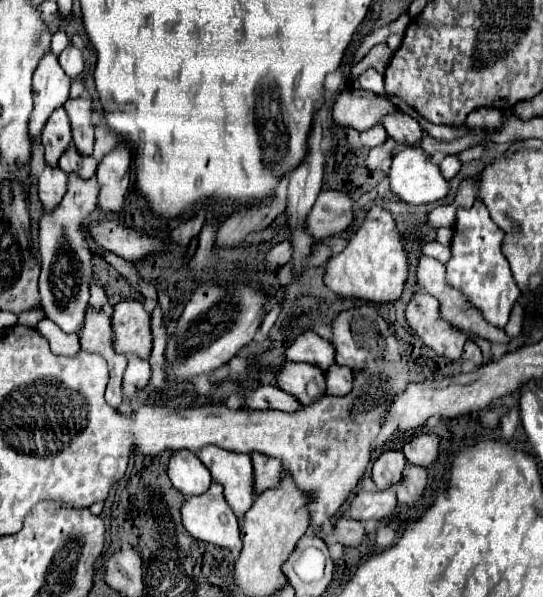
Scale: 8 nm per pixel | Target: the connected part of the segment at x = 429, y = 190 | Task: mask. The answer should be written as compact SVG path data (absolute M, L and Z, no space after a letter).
M404 147L392 157L390 167L392 191L408 205L426 205L448 195L450 185L440 167L416 147Z

